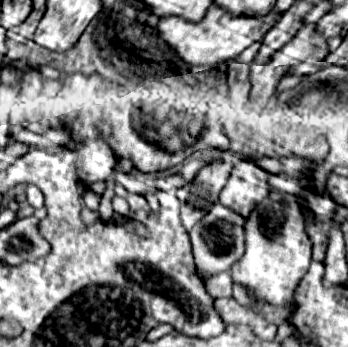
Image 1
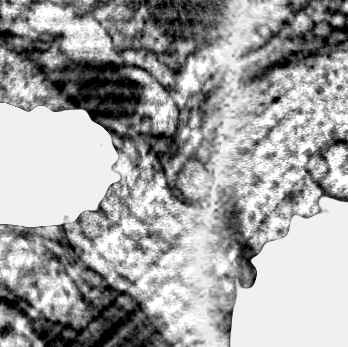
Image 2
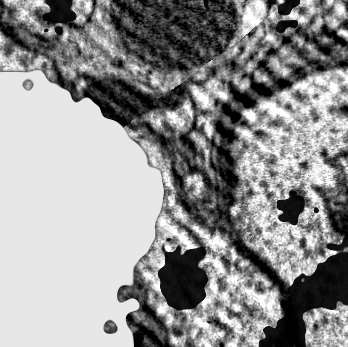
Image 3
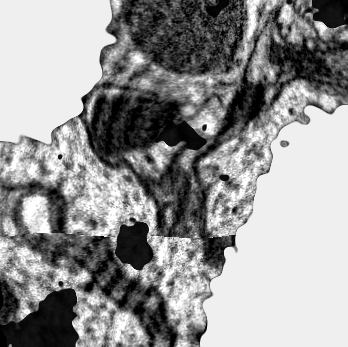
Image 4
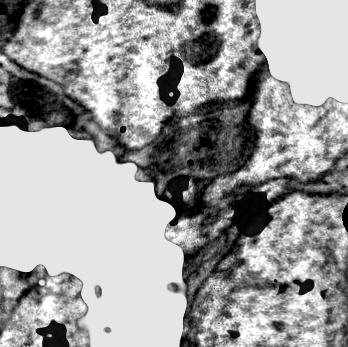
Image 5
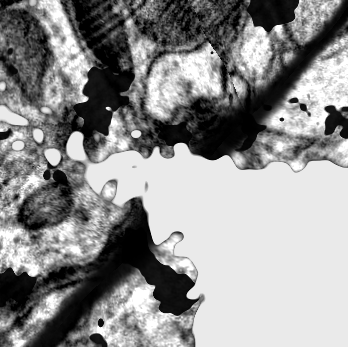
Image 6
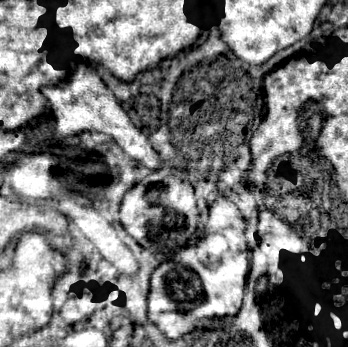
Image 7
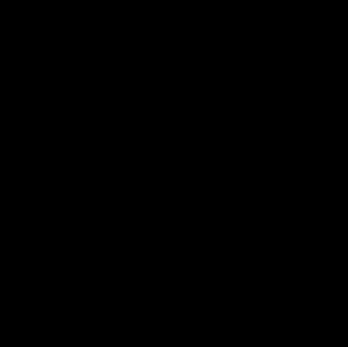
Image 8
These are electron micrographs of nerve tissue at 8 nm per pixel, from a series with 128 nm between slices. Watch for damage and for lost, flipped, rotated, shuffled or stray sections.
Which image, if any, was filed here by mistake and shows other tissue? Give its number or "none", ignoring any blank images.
1

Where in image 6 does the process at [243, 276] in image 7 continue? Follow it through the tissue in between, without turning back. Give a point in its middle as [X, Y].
[174, 79]

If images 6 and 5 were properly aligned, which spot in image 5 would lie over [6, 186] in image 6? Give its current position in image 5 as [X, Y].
[192, 8]

